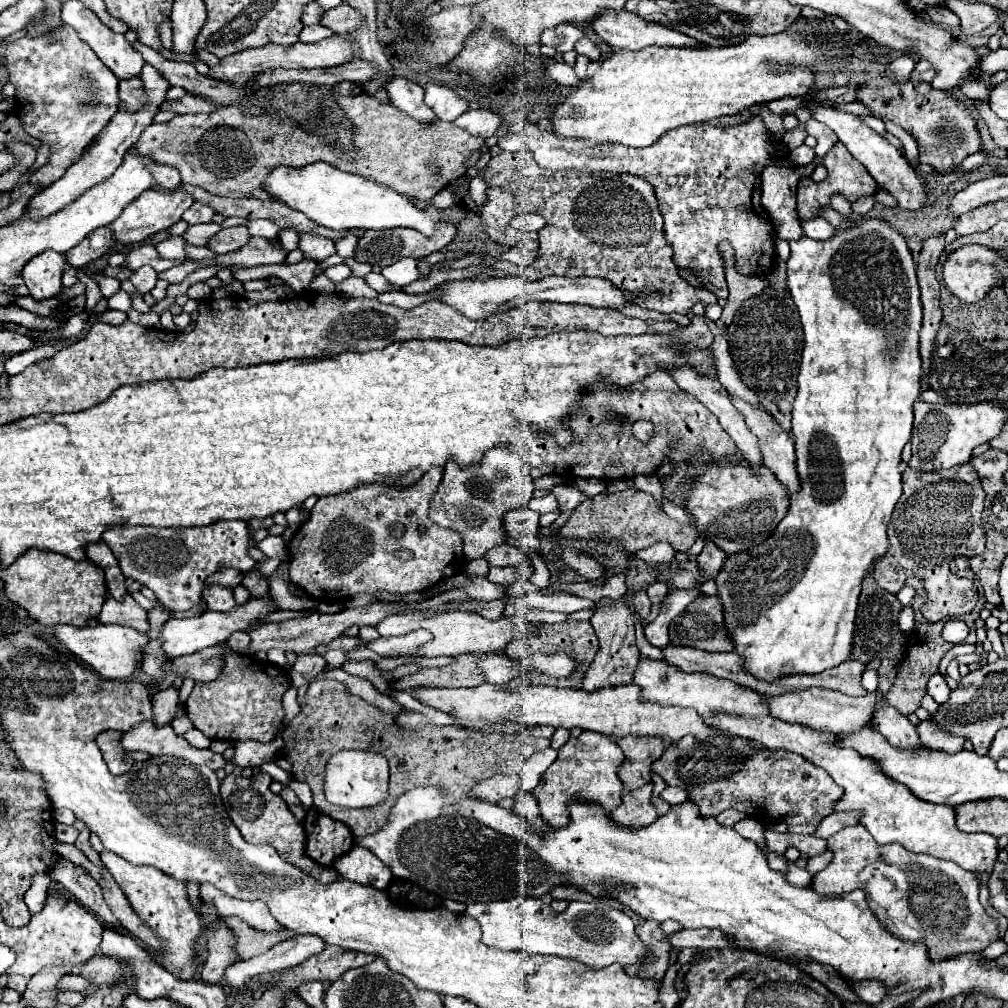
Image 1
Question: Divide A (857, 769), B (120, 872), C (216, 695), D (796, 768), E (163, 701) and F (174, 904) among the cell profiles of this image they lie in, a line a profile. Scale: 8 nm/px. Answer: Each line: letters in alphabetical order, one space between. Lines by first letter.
A
B F
C
D
E

